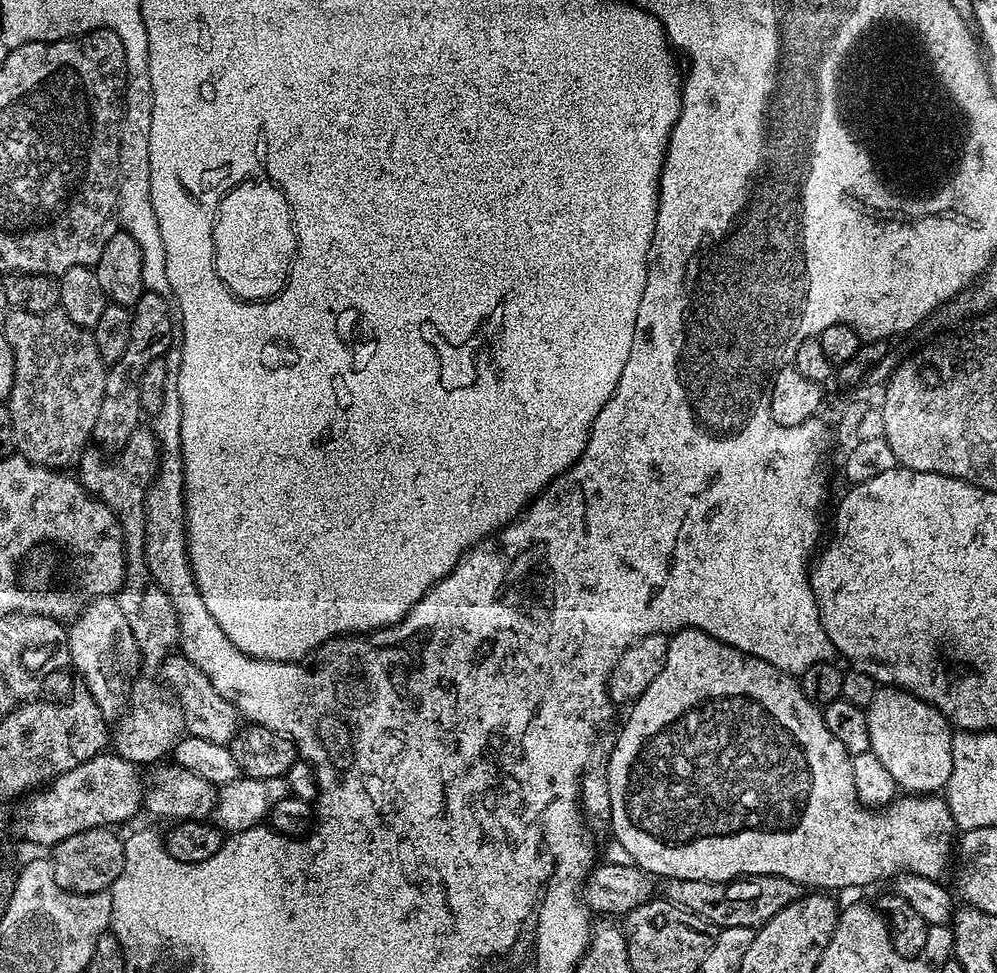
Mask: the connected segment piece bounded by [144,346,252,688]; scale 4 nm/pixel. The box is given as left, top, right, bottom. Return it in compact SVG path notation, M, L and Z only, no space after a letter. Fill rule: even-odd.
M179 347L169 348L164 361L168 367L166 370L166 378L168 379L166 394L162 394L162 407L157 412L151 413L150 416L150 420L152 420L150 430L157 442L160 443L160 459L158 471L152 477L152 485L148 487L144 503L144 517L146 518L144 553L146 554L146 562L150 566L150 574L156 579L160 589L170 598L170 602L176 608L176 617L180 627L179 651L187 660L194 662L194 666L198 666L198 670L202 670L202 674L206 674L206 678L210 678L210 682L216 682L218 686L228 688L228 686L234 686L236 682L224 684L224 676L236 676L236 670L244 672L252 658L242 654L242 650L238 650L238 646L234 646L234 642L230 642L230 638L226 638L226 634L222 634L222 626L212 623L212 616L206 610L206 602L202 602L202 594L198 594L198 586L192 573L192 567L188 565L188 538L184 519L184 460L180 457L182 450L182 402L178 398L178 386L175 382L178 378L178 366L180 365Z

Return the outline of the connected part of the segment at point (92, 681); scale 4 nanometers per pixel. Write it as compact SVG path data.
M115 598L107 602L93 602L67 625L66 631L68 653L72 655L71 667L76 668L77 674L84 679L81 680L83 687L88 689L94 702L98 702L98 710L102 710L105 718L119 717L129 703L130 689L137 675L136 667L142 664L126 614L122 614Z

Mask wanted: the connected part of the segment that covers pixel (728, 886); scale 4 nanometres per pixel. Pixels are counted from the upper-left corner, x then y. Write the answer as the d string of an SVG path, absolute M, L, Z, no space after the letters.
M745 876L727 882L706 882L705 880L668 880L663 895L672 904L690 914L698 914L709 920L717 929L730 926L761 928L778 910L790 906L802 894L801 885L781 876Z

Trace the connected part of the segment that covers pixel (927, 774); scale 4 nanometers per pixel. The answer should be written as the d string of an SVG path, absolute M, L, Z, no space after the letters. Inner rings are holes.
M880 686L875 689L872 701L866 705L866 713L869 726L869 746L871 752L886 766L890 778L894 778L897 789L901 793L922 796L936 794L947 789L950 770L952 769L952 737L953 725L932 704L928 704L922 698L918 698L909 692L903 692L900 688Z

